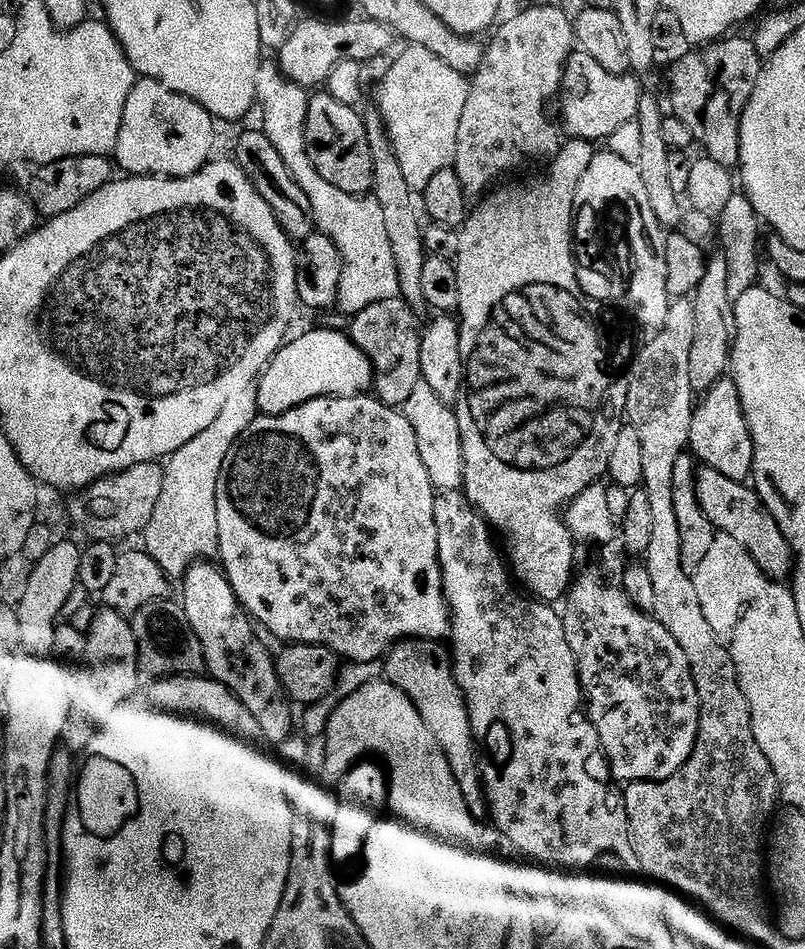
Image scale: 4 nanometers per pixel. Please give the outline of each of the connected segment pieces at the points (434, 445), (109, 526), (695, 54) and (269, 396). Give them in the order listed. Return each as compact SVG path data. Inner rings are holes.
M421 379L402 406L402 411L414 429L418 450L433 487L439 491L457 491L463 485L464 444L461 442L461 434L464 430L452 412L454 410L440 400L429 384Z
M156 462L135 464L110 476L101 476L87 488L77 491L73 500L67 501L71 523L81 524L89 532L89 537L97 540L116 542L119 536L143 533L150 522L150 514L154 514L154 506L158 506L163 481L163 467Z
M721 38L688 50L672 68L671 111L689 128L693 141L705 148L707 157L732 170L740 163L740 123L750 94L760 77L762 57L755 43Z
M320 328L317 332L304 332L297 340L289 339L284 347L268 363L258 383L255 385L256 406L265 416L280 416L304 404L308 400L317 400L323 396L358 396L367 393L373 387L372 363L368 356L352 341L351 335L331 332Z

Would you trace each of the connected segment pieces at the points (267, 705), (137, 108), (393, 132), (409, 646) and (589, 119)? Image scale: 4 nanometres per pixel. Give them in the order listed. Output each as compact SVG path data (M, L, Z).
M193 564L182 581L182 603L186 610L186 618L190 618L192 635L198 645L199 655L200 652L204 655L211 679L226 682L239 696L240 701L252 711L259 735L265 736L272 746L278 746L285 738L293 735L293 705L284 690L284 685L280 683L273 653L268 653L267 646L256 637L257 625L240 605L240 600L232 589L232 583L224 575L223 567L213 564Z
M137 79L130 90L130 98L126 98L122 130L118 130L114 153L115 163L119 167L121 164L125 173L138 176L193 176L213 155L216 127L217 121L198 102L162 86L157 80Z
M408 46L405 49L405 52L389 66L388 73L380 84L378 111L384 120L384 129L394 146L394 154L398 154L402 175L413 193L420 194L426 186L430 186L430 178L434 178L438 170L453 167L458 146L458 122L462 122L462 109L466 106L470 80L465 73L446 66L446 62L430 54L430 50L415 46Z
M409 638L393 644L386 659L388 683L401 688L416 703L428 729L436 735L436 741L440 743L444 756L450 762L452 773L465 781L472 780L475 776L477 779L478 769L482 764L482 759L476 753L478 740L472 730L472 716L468 712L464 691L456 681L454 661L449 649L434 640Z
M573 51L564 67L564 77L558 93L559 119L562 121L563 131L577 140L607 141L614 130L626 126L626 122L637 119L640 115L642 89L635 79L639 80L635 75L620 75L598 66L598 62L590 58L590 54Z

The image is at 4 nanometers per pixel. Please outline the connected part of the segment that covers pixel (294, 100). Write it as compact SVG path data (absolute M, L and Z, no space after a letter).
M261 63L256 79L256 99L258 108L264 111L262 130L266 138L274 142L274 150L282 154L286 170L294 174L298 186L302 186L302 191L310 198L315 227L327 234L338 246L344 259L344 273L336 295L336 304L347 314L355 314L374 302L400 296L398 266L394 260L394 250L390 250L382 206L378 206L378 202L367 195L351 196L346 194L346 190L338 190L338 186L330 186L330 182L326 182L326 178L314 170L304 141L309 95L309 89L295 84L285 76L279 63Z

